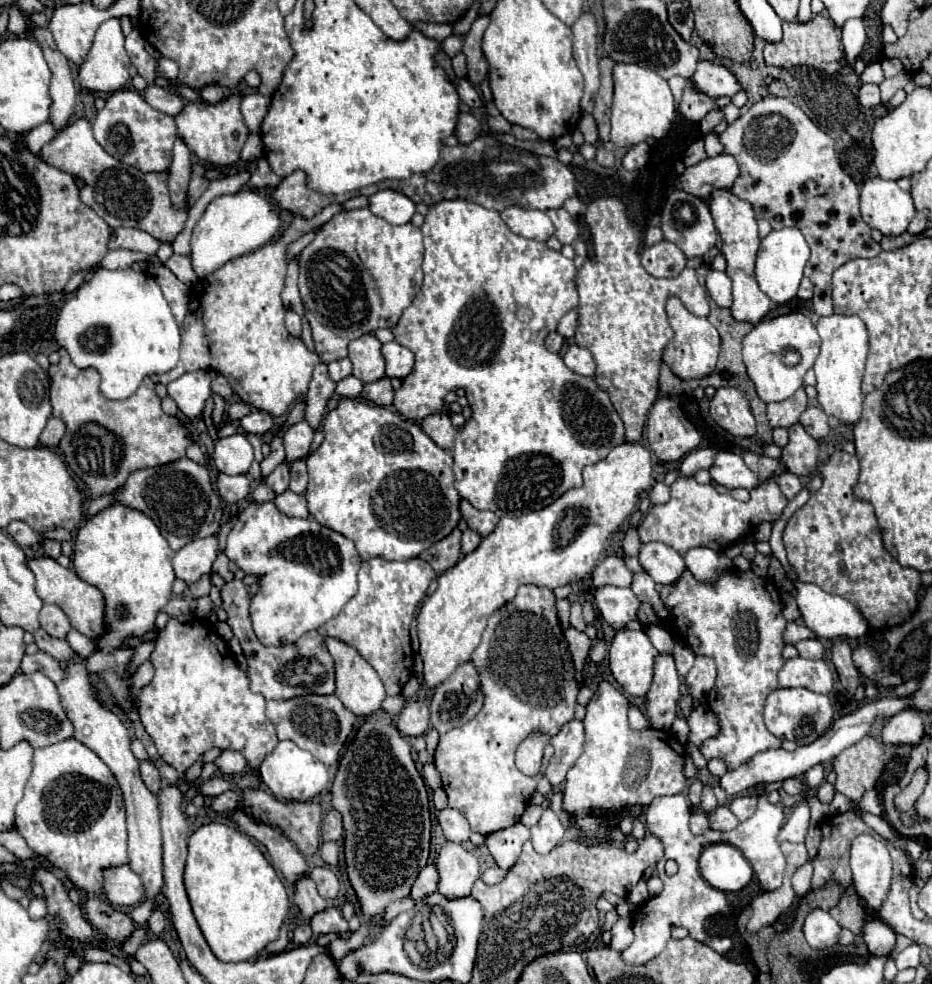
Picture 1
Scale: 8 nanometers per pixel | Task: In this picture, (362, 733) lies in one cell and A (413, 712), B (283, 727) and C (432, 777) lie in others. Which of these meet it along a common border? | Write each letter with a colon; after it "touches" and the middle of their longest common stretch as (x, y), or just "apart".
A: touches (400, 730)
B: touches (346, 744)
C: touches (422, 776)

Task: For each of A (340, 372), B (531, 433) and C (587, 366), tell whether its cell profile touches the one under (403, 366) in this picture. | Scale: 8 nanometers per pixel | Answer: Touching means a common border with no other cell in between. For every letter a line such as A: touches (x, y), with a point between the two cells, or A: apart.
A: apart
B: touches (412, 353)
C: apart

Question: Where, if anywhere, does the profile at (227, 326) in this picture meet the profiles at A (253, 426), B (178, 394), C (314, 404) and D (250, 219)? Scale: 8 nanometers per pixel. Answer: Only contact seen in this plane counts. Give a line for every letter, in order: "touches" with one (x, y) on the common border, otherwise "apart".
A: touches (265, 411)
B: touches (189, 371)
C: touches (310, 380)
D: touches (244, 254)

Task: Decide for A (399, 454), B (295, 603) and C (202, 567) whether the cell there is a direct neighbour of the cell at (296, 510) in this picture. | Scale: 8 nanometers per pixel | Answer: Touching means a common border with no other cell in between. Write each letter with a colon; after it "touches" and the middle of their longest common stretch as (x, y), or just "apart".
A: touches (306, 504)
B: touches (286, 514)
C: apart

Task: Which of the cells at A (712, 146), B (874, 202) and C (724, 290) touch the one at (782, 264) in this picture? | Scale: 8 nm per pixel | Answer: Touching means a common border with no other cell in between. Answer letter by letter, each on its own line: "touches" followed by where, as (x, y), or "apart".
A: apart
B: apart
C: apart

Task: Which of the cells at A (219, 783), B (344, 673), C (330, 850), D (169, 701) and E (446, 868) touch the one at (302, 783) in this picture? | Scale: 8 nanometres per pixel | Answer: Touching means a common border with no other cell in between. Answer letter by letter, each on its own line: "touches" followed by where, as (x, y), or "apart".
A: apart
B: apart
C: apart
D: touches (266, 756)
E: apart

